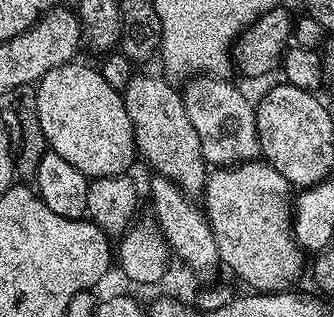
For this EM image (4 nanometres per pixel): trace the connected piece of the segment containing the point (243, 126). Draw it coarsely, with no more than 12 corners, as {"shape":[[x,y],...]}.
{"shape":[[222,75],[182,102],[207,166],[259,156],[256,105]]}

